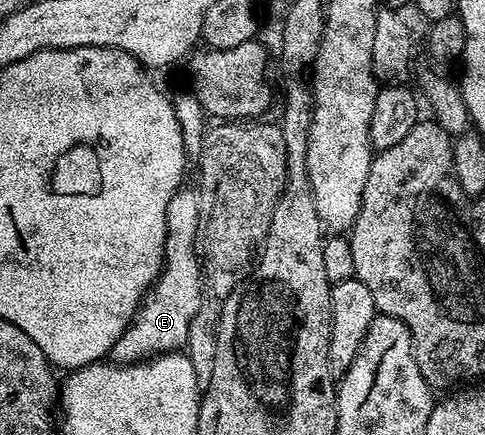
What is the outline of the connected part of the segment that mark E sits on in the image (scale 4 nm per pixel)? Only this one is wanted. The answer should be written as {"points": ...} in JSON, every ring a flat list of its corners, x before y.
{"points":[[181,187,176,190,166,209,166,243,164,265,160,268,155,283,144,295,132,321,114,343,111,360,118,365,130,365,149,355,180,351,187,346,190,335,190,319,206,301,206,286,196,256,196,232,200,214,200,195,195,188]]}

